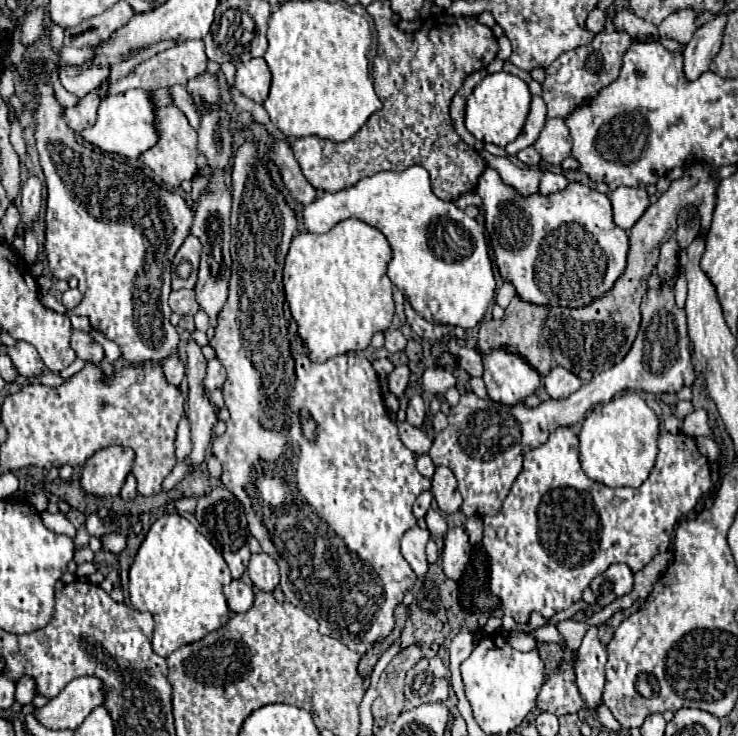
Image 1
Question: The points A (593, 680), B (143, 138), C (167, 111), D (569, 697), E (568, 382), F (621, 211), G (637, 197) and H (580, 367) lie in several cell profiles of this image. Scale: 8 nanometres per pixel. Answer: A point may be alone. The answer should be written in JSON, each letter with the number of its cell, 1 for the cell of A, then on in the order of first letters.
{"A":1,"B":2,"C":3,"D":4,"E":5,"F":6,"G":6,"H":7}

